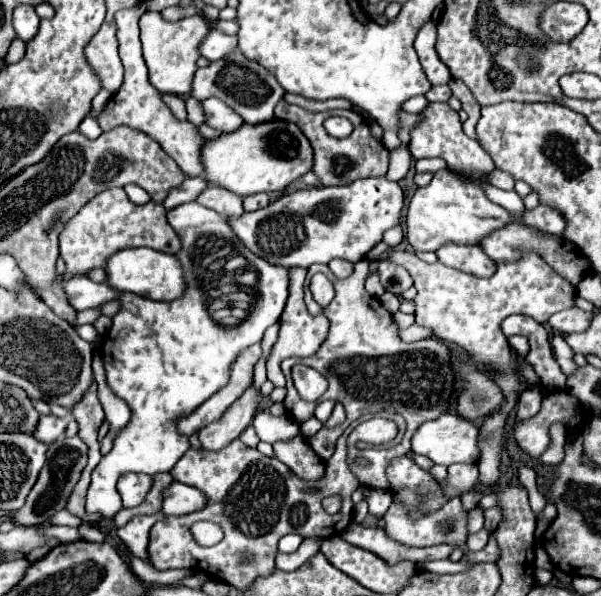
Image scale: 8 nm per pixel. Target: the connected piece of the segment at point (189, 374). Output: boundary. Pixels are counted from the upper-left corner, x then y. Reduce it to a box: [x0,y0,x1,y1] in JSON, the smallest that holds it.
[86,201,288,517]

